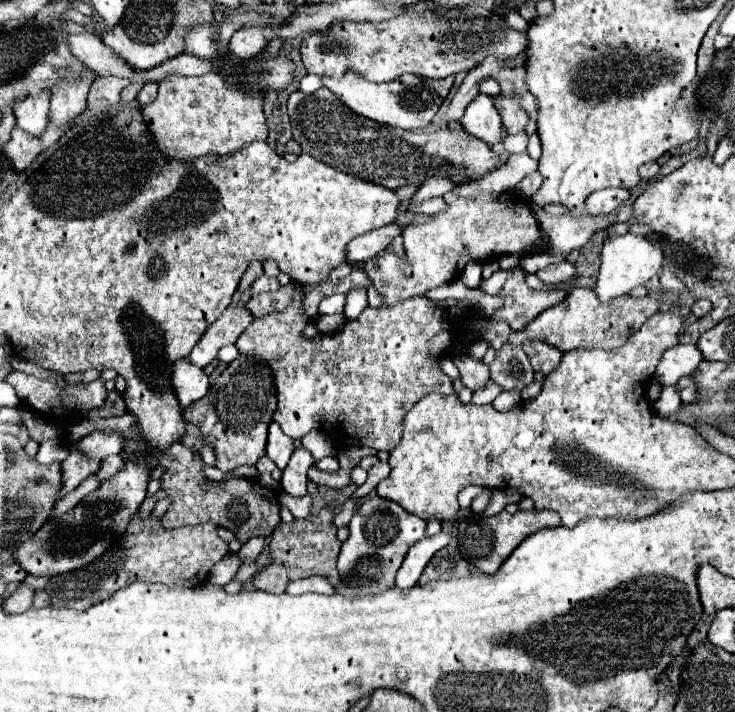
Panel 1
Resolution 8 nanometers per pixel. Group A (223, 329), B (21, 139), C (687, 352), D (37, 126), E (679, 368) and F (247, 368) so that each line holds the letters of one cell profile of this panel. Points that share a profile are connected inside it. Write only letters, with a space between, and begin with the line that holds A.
A
B
C E
D
F

